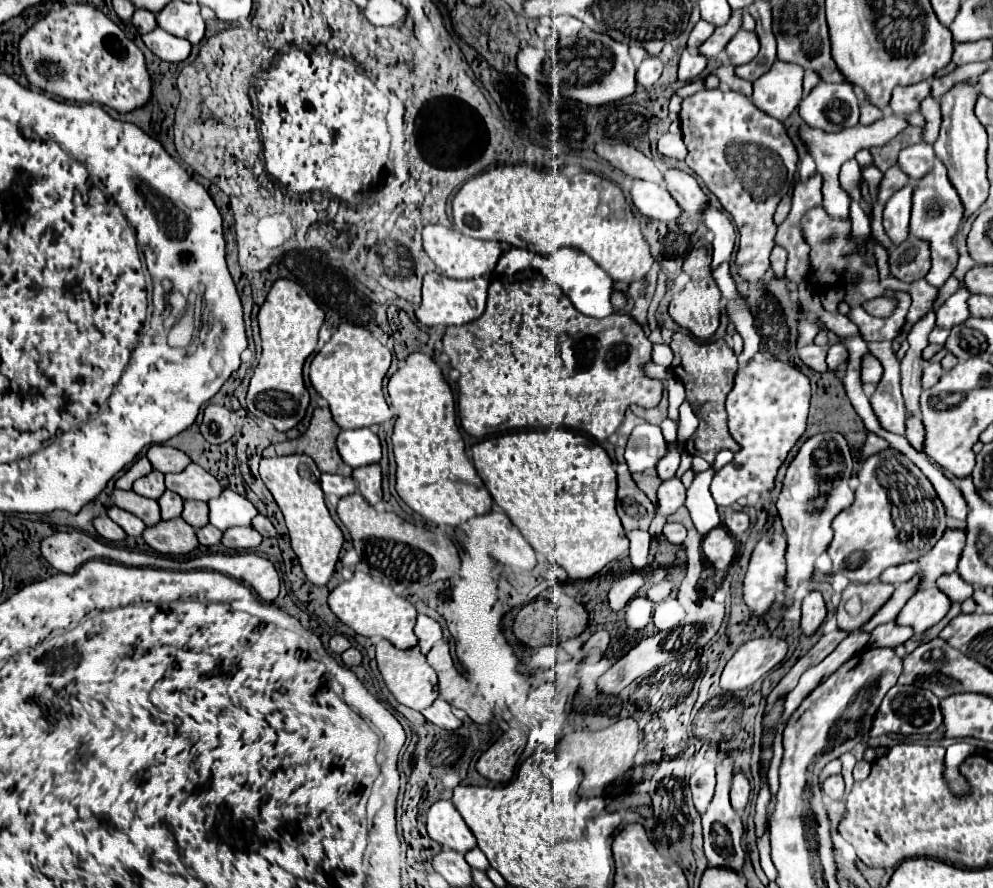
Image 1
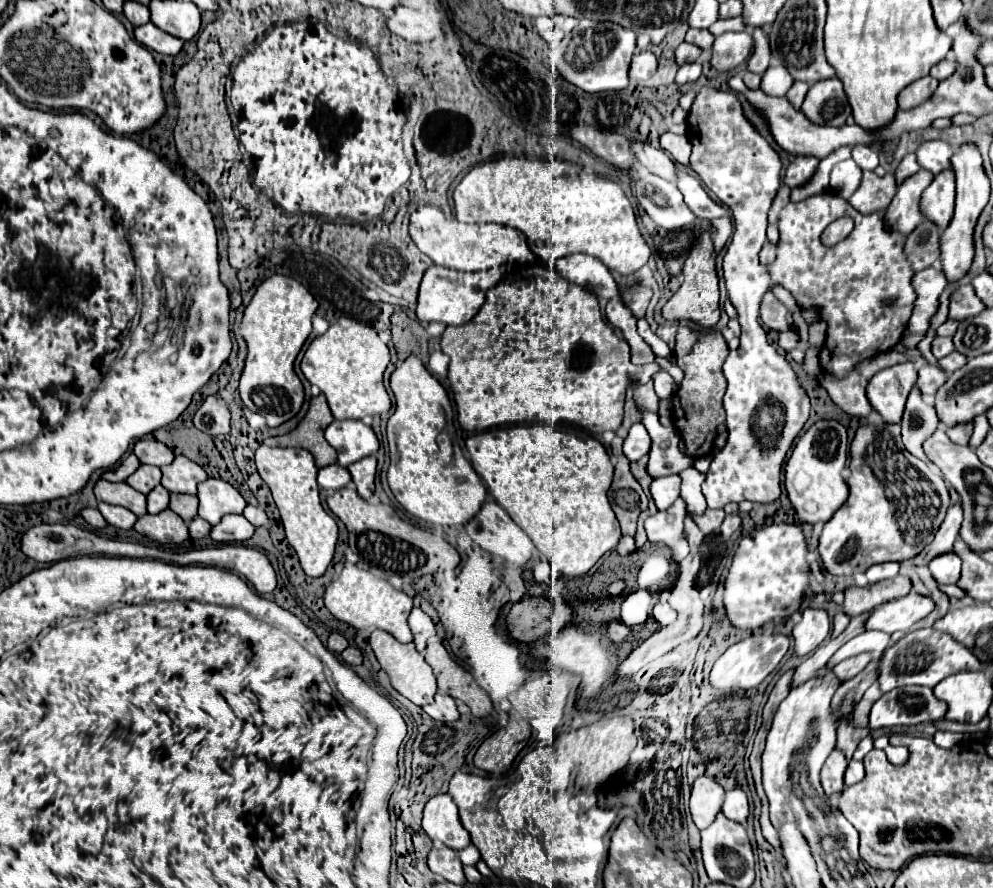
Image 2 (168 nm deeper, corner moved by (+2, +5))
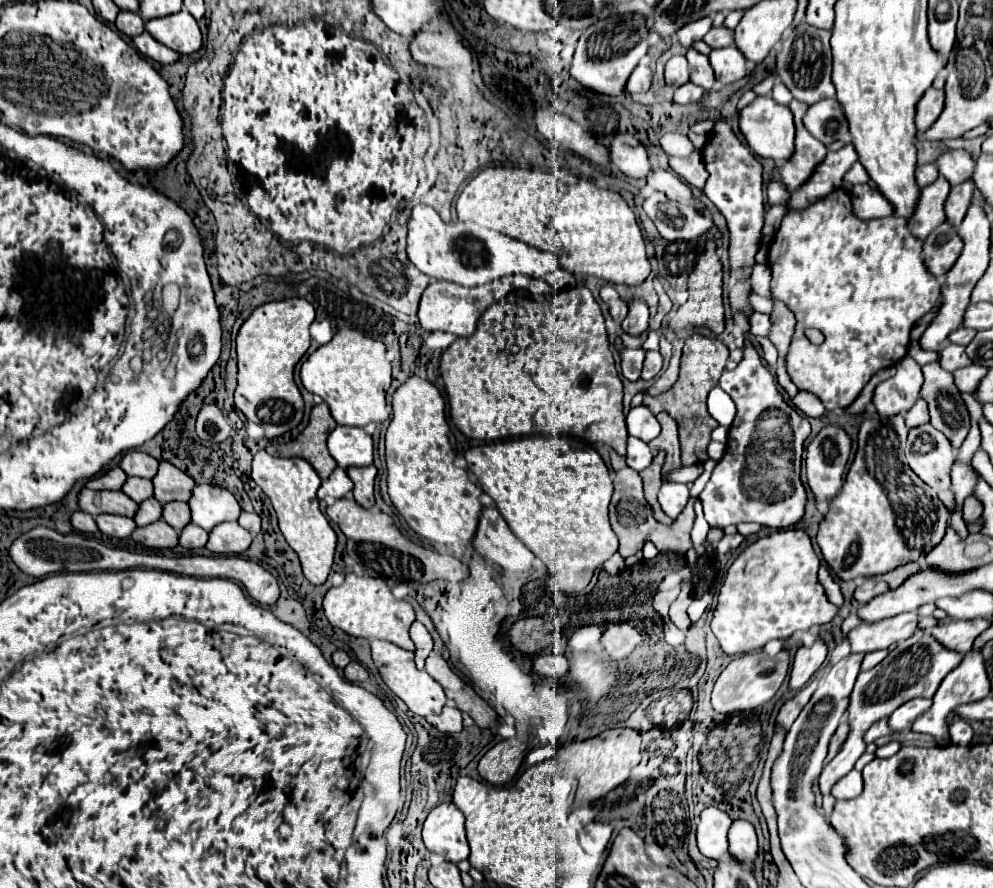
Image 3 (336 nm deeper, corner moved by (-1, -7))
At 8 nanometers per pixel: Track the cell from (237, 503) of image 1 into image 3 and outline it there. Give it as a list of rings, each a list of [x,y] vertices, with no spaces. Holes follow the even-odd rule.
[[[195,485],[191,491],[191,523],[211,531],[215,525],[223,521],[237,521],[239,517],[239,503],[237,499],[219,485]]]

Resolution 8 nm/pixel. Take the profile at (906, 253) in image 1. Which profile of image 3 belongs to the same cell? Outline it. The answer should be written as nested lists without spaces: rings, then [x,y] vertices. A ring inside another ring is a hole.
[[[945,221],[925,239],[923,255],[925,255],[927,269],[935,277],[945,275],[959,259],[961,249],[963,249],[963,241],[961,241],[957,229],[949,221]]]

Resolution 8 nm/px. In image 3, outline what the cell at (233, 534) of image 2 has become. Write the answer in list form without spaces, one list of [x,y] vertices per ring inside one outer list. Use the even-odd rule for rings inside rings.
[[[221,523],[215,525],[209,533],[207,549],[217,555],[243,553],[251,545],[251,535],[237,523]]]

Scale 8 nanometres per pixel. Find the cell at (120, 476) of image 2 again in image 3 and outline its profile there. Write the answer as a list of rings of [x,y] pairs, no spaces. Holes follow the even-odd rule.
[[[109,467],[105,473],[89,479],[85,483],[85,487],[87,489],[111,489],[111,491],[115,489],[117,491],[117,489],[121,489],[125,479],[127,479],[127,475],[119,467]]]

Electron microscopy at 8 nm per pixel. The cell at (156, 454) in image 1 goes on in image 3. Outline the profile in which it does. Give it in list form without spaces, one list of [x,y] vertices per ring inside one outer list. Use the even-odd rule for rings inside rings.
[[[127,451],[119,463],[119,467],[127,473],[127,475],[135,475],[135,477],[145,477],[151,479],[155,477],[155,469],[157,469],[159,461],[143,451]]]

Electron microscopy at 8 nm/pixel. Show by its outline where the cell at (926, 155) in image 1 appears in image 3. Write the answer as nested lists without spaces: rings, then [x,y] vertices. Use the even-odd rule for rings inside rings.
[[[949,149],[935,163],[937,163],[939,173],[947,181],[951,181],[951,185],[959,185],[959,183],[971,179],[971,175],[975,171],[975,159],[965,149]]]

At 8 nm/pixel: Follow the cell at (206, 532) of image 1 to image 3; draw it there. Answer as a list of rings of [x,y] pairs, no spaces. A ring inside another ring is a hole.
[[[189,523],[187,527],[183,527],[183,531],[179,533],[179,545],[185,549],[197,549],[197,547],[205,547],[207,543],[207,531]]]

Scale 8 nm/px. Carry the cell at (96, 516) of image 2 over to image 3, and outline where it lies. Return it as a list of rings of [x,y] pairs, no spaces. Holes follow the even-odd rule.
[[[75,511],[75,513],[71,515],[71,525],[73,525],[77,531],[83,531],[83,533],[93,533],[93,531],[97,531],[97,525],[95,525],[93,517],[87,515],[87,513],[83,513],[83,511]]]

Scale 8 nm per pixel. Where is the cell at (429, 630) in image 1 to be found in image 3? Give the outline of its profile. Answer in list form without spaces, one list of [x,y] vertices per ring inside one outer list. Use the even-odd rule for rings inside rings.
[[[415,621],[415,623],[411,625],[409,635],[411,635],[413,643],[415,643],[415,665],[417,665],[419,669],[423,669],[425,659],[427,659],[427,655],[429,655],[431,649],[433,649],[433,639],[431,639],[429,631],[423,627],[423,623],[419,623],[419,621]]]

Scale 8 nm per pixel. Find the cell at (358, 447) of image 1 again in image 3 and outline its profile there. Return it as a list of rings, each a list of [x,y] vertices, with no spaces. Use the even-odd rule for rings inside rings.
[[[341,427],[329,433],[327,447],[341,469],[373,463],[373,439],[361,427]]]

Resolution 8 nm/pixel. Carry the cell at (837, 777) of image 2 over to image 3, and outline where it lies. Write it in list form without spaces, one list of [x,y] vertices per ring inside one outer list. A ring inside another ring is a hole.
[[[917,631],[913,637],[909,637],[903,643],[897,643],[893,651],[889,651],[889,655],[875,665],[869,671],[861,671],[857,677],[857,683],[851,691],[851,701],[847,707],[847,721],[849,721],[849,735],[845,739],[845,743],[841,745],[839,753],[835,755],[835,759],[823,769],[821,777],[819,777],[819,787],[821,793],[827,795],[831,791],[831,787],[845,777],[855,761],[865,753],[867,743],[863,741],[865,731],[879,719],[889,717],[899,705],[903,705],[909,699],[915,697],[927,697],[931,699],[935,695],[935,689],[939,687],[939,683],[943,681],[943,677],[955,669],[955,665],[959,665],[961,655],[957,651],[945,649],[937,639],[933,639],[929,633],[925,631]]]

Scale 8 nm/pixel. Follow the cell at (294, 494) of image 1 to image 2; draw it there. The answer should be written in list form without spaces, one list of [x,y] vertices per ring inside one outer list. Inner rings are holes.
[[[260,445],[256,449],[256,467],[260,477],[272,491],[272,497],[282,517],[286,539],[296,549],[304,573],[310,577],[322,577],[334,557],[338,525],[320,503],[320,491],[316,483],[318,467],[314,465],[312,453],[308,453],[306,449],[282,449]]]

